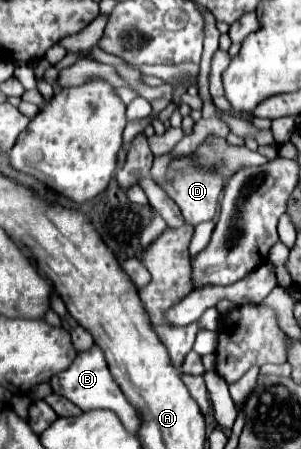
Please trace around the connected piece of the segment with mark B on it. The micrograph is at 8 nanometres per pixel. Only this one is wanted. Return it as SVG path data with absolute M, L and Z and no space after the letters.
M93 345L87 351L79 351L77 357L73 359L73 363L65 371L53 375L53 379L49 379L49 383L53 387L53 393L69 399L81 411L93 411L93 409L111 409L111 411L117 411L119 419L123 421L123 425L131 433L139 431L139 427L143 425L143 419L139 419L137 409L127 401L127 397L121 393L121 387L115 383L113 375L109 373L105 355L103 355L103 351L97 345Z

